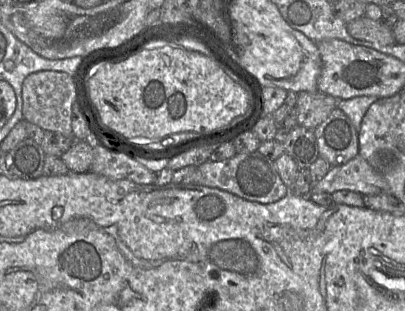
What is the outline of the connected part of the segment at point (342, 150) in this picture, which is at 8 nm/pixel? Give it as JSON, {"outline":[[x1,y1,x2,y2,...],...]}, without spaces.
{"outline":[[335,108,315,129,319,156,340,166,359,155,358,133,348,116]]}

